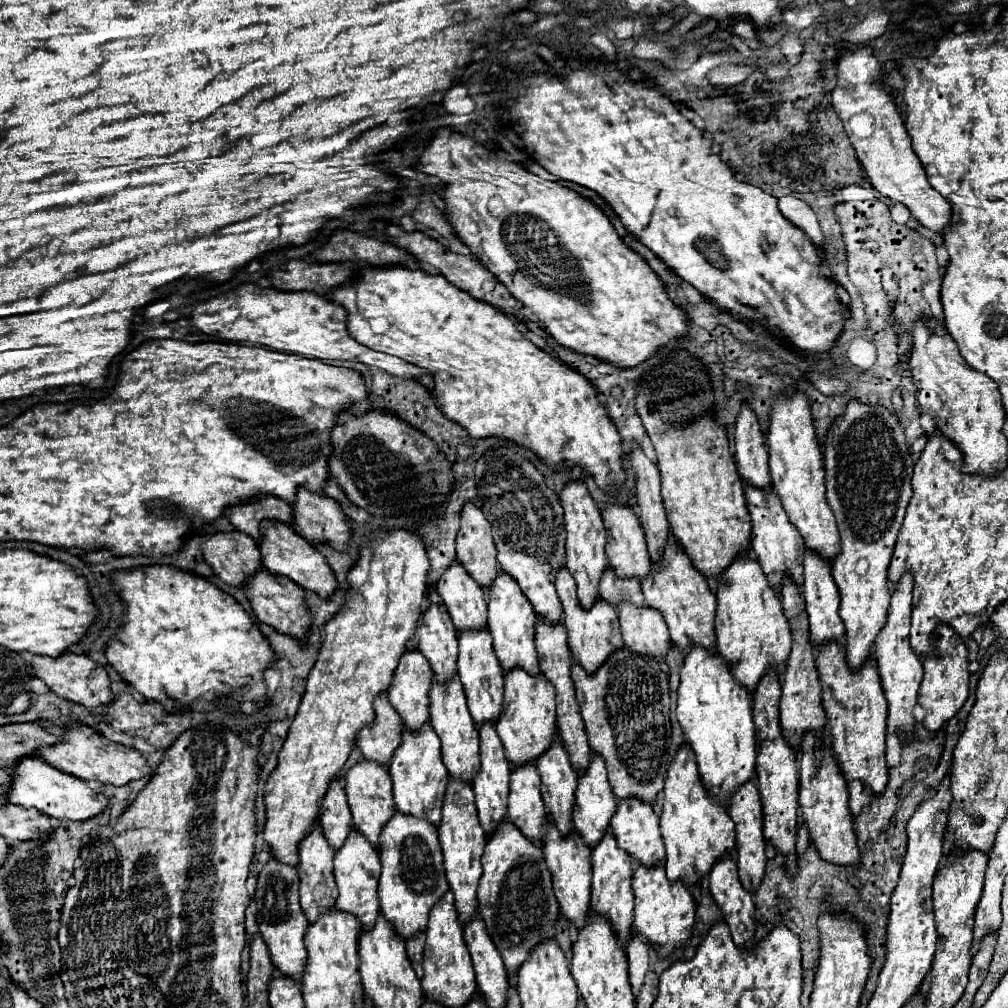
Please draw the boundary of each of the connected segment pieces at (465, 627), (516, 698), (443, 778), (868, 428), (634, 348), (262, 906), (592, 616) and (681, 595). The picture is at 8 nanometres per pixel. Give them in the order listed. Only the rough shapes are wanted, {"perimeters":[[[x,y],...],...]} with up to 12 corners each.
{"perimeters":[[[454,563],[438,593],[458,633],[486,629],[480,585]],[[512,669],[496,723],[506,759],[536,763],[556,735],[554,687]],[[428,723],[402,731],[388,771],[396,809],[438,827],[448,785]],[[854,399],[828,431],[846,661],[886,623],[912,497],[896,415]],[[440,129],[418,165],[558,345],[636,367],[688,337],[576,191]],[[270,859],[254,901],[282,975],[304,973],[308,921],[294,867]],[[568,569],[556,591],[572,657],[594,675],[624,647],[618,615],[602,599],[588,611]],[[680,545],[642,579],[672,643],[716,653],[716,595]]]}

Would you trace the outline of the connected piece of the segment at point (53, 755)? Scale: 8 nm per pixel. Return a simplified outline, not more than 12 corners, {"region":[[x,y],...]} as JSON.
{"region":[[88,725],[40,757],[82,781],[128,785],[152,769],[136,749]]}

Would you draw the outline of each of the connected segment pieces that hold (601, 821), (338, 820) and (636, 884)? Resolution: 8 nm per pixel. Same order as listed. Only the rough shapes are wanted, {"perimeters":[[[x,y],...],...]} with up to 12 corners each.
{"perimeters":[[[592,755],[578,779],[574,827],[584,843],[608,833],[616,797]],[[334,781],[324,797],[320,825],[334,851],[352,829],[346,793]],[[638,865],[634,929],[666,959],[692,937],[696,905],[664,867]]]}

